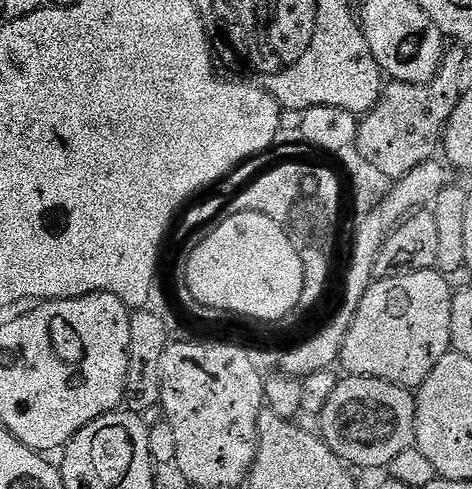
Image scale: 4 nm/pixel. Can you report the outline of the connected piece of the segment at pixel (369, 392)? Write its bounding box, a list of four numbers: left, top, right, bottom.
[320,377,417,469]

